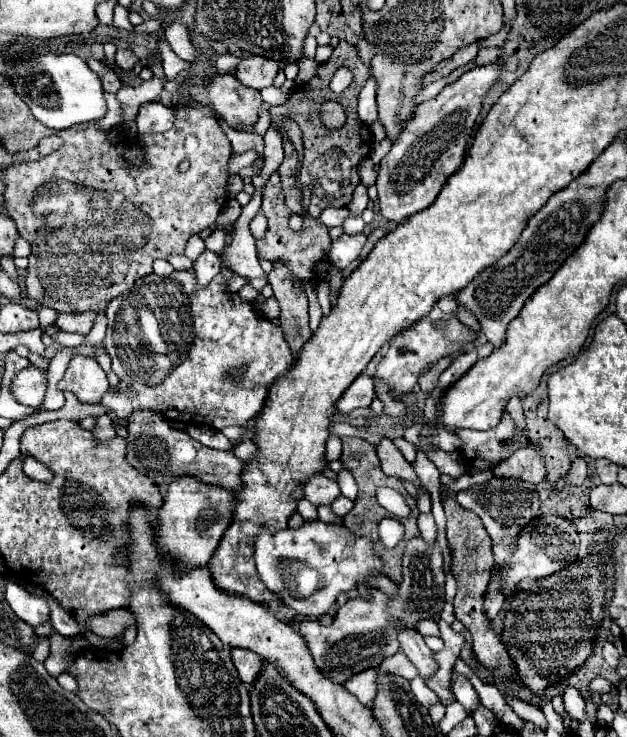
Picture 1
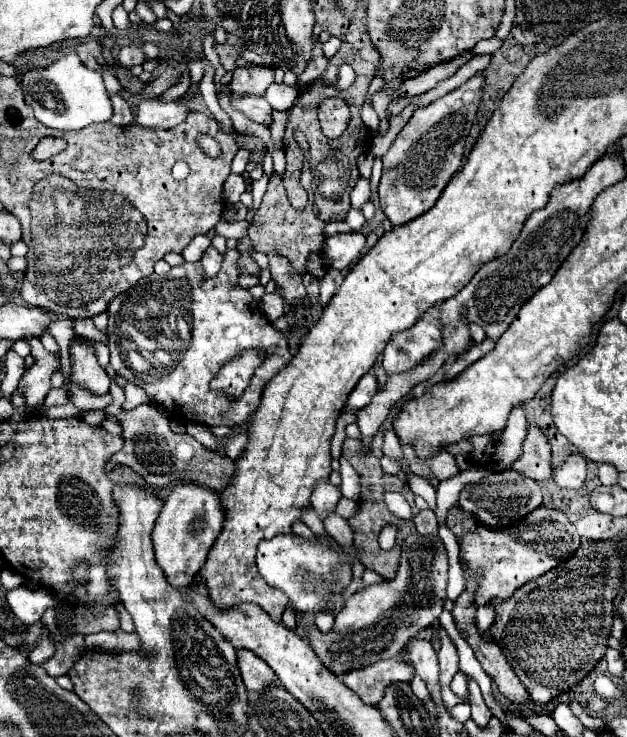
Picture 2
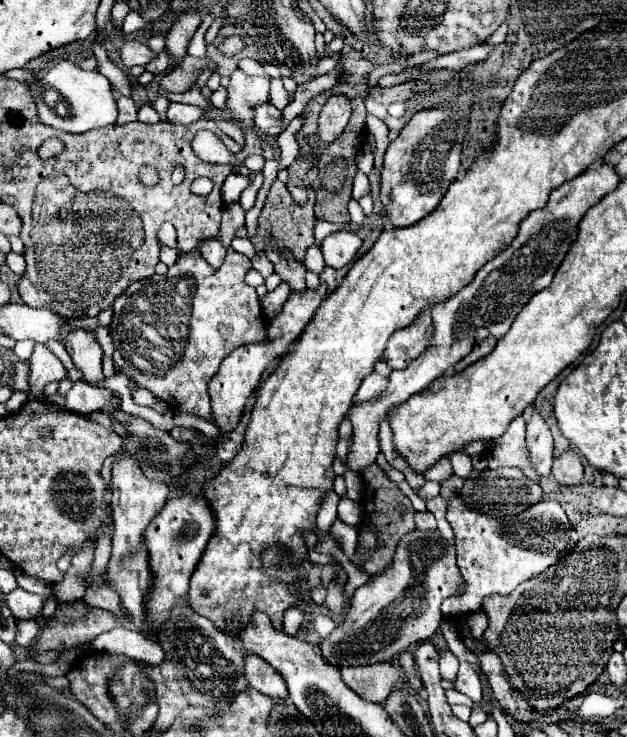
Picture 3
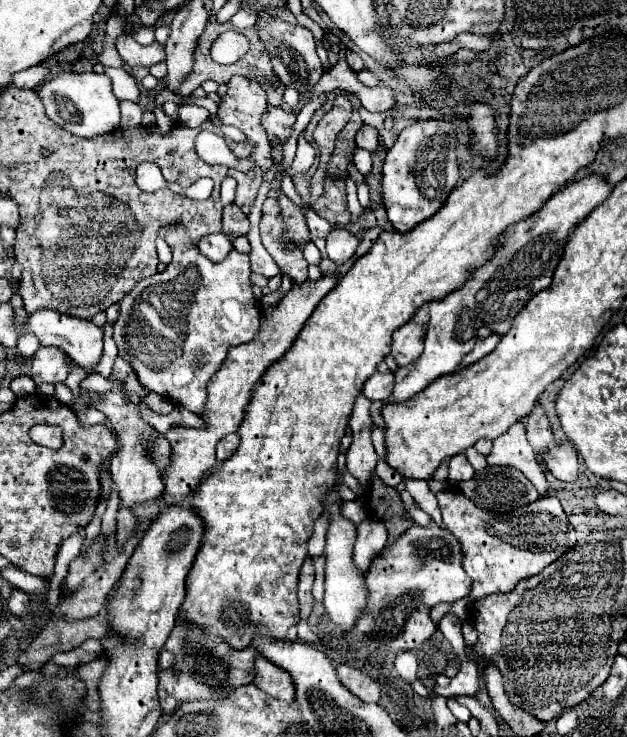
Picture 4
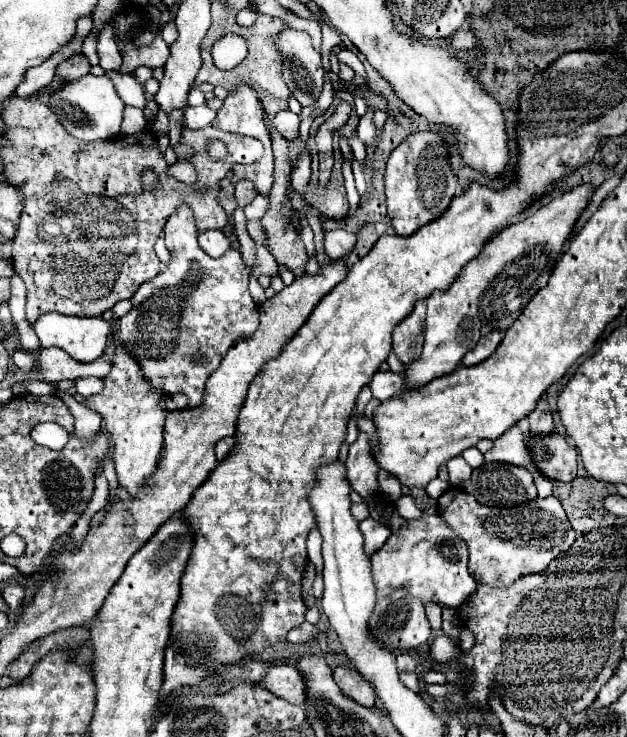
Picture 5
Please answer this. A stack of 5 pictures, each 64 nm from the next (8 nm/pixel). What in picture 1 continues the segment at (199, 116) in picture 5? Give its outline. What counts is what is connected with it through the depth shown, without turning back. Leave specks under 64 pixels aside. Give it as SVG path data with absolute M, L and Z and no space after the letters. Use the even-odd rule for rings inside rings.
M146 102L140 106L136 124L138 124L140 134L166 132L174 124L174 108L164 106L162 102Z

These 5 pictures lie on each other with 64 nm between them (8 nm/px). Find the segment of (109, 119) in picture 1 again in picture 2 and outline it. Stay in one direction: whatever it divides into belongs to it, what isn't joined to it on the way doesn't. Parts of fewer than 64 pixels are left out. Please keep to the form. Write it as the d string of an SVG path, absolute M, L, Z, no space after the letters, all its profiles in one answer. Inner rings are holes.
M114 94L112 96L112 106L114 106L114 118L110 120L112 124L116 124L116 126L126 126L126 124L130 124L132 120L134 120L134 110L132 110L132 106L120 96L120 94Z

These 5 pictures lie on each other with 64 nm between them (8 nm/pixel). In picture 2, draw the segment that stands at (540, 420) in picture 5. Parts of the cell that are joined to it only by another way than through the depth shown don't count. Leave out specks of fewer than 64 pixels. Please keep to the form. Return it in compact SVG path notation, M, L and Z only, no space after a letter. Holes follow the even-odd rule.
M528 426L522 458L516 460L512 464L512 468L516 472L520 472L522 476L540 482L540 480L550 478L550 474L552 474L550 458L552 458L552 448L550 448L544 432L540 432L540 428L536 428L536 426Z

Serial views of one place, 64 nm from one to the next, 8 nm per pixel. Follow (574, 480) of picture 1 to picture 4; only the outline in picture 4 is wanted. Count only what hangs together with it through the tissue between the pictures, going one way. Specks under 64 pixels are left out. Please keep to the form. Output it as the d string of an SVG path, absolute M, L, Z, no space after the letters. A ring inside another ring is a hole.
M572 442L552 446L542 452L548 472L562 482L574 482L578 478L578 452Z

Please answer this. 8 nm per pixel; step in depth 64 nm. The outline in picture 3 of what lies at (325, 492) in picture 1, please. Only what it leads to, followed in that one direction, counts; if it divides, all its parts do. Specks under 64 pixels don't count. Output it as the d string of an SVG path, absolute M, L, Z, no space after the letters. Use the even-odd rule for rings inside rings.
M336 492L326 494L326 500L322 502L322 508L320 508L318 518L316 518L318 540L320 540L322 534L328 534L328 532L330 532L330 526L334 524L334 520L336 520L336 506L338 506L338 500L340 500L340 496L338 496Z

